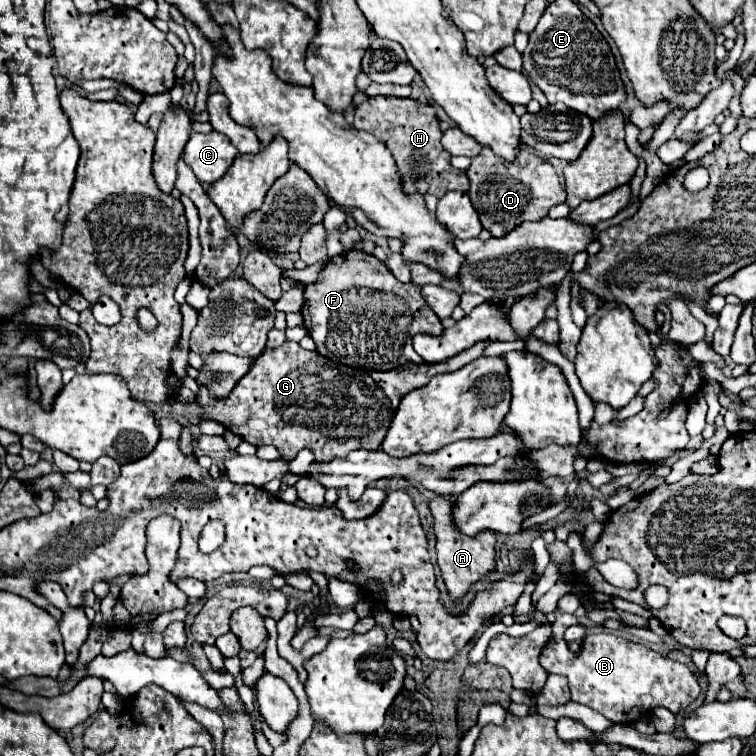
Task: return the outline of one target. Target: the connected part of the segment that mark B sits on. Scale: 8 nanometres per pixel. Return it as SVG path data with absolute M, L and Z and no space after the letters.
M552 625L554 638L544 647L540 665L548 673L566 675L572 701L588 705L606 719L622 725L634 725L642 715L650 715L656 707L680 713L700 695L700 685L686 665L662 657L660 653L646 649L640 643L632 643L626 637L612 633L588 635L584 639L582 653L572 653L564 638L569 626L572 625Z

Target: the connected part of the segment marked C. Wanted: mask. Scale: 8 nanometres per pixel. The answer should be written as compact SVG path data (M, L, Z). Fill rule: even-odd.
M192 133L182 157L200 183L214 183L238 157L238 149L222 133Z

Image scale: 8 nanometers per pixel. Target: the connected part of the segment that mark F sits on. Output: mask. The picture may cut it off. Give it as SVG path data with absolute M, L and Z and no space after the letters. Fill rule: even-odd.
M360 249L332 257L318 279L306 285L304 297L306 303L300 313L304 327L316 343L316 351L348 367L390 371L398 365L420 363L422 357L414 353L412 337L416 333L442 333L440 319L428 309L420 295L420 285L412 281L400 283L380 259ZM374 333L382 337L382 341L388 341L388 345L374 345Z

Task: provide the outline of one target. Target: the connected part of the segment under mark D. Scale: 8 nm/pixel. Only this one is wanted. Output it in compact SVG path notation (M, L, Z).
M482 149L480 155L472 159L466 175L470 179L468 195L472 205L480 215L482 227L488 229L492 237L504 237L510 229L524 221L538 221L546 217L550 207L564 203L566 199L552 163L528 149L522 149L518 153L518 161L512 163L492 153L492 149Z

